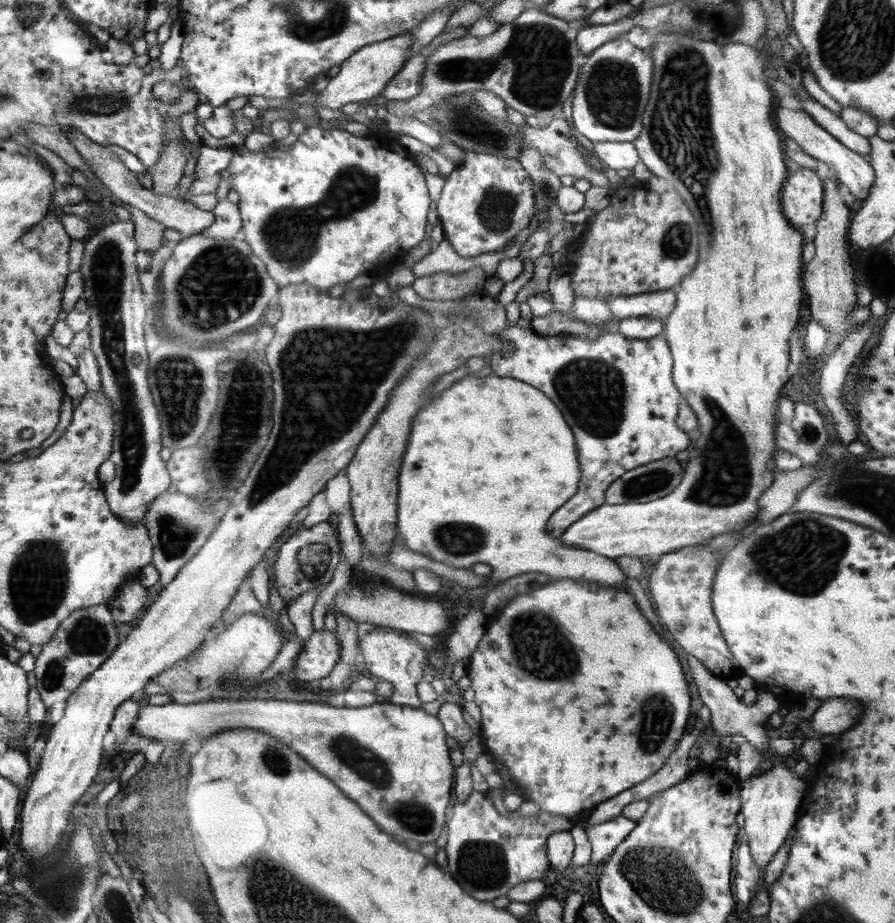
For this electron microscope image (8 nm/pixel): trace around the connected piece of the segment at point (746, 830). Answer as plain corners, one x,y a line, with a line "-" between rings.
774,765
763,773
759,772
754,777
742,778
739,790
741,800
741,813
745,823
742,833
747,839
751,855
756,866
764,870
775,852
789,837
795,828
798,814
806,797
807,785
799,778
792,767
787,765

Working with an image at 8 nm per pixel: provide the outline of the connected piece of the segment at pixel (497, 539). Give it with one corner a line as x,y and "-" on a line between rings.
466,375
460,382
442,390
414,416
399,468
398,539
407,548
448,566
471,569
474,564
482,563
492,567
490,586
467,590
470,606
476,606
476,600
500,582
530,572
628,591
627,577
615,560
580,548
568,548
560,544
560,539
548,536
546,522
550,514
574,496
579,485
580,466
574,434
562,418
562,412
558,412
554,402
541,390
521,380
498,375
496,378
502,386
492,390
478,377

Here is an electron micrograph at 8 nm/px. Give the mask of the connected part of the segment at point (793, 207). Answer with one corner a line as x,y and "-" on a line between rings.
814,165
797,166
787,175
782,187
781,206
785,217
795,228
816,224
822,214
824,191

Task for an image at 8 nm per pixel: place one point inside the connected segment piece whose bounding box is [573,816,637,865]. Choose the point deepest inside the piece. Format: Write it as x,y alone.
604,837

